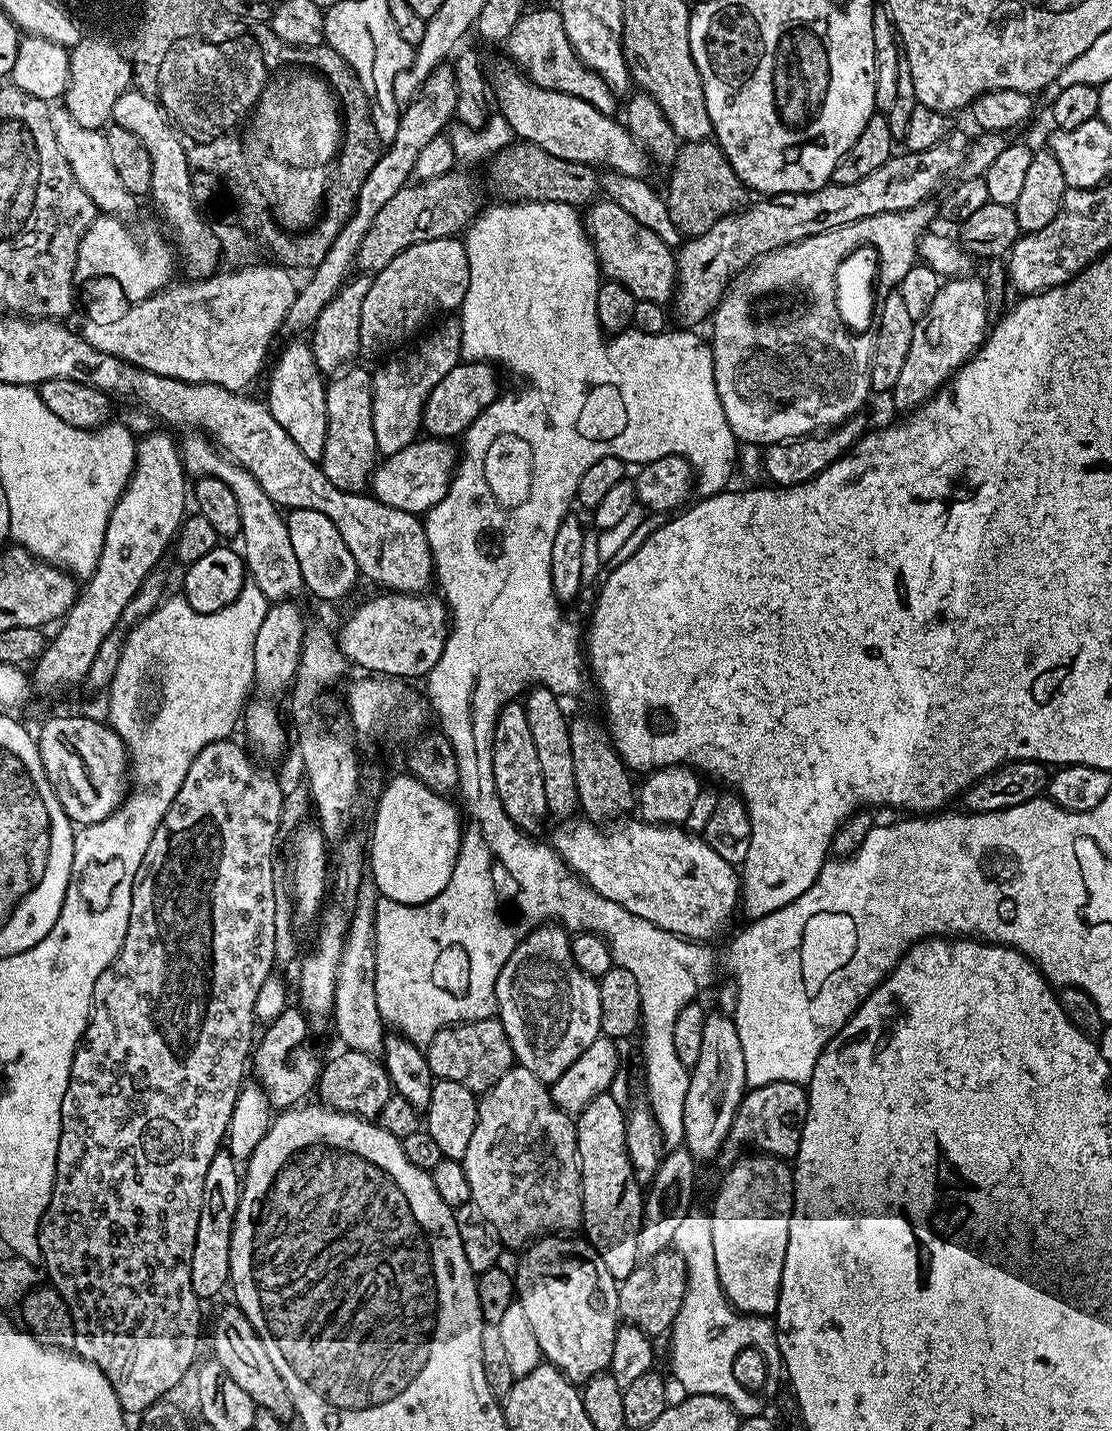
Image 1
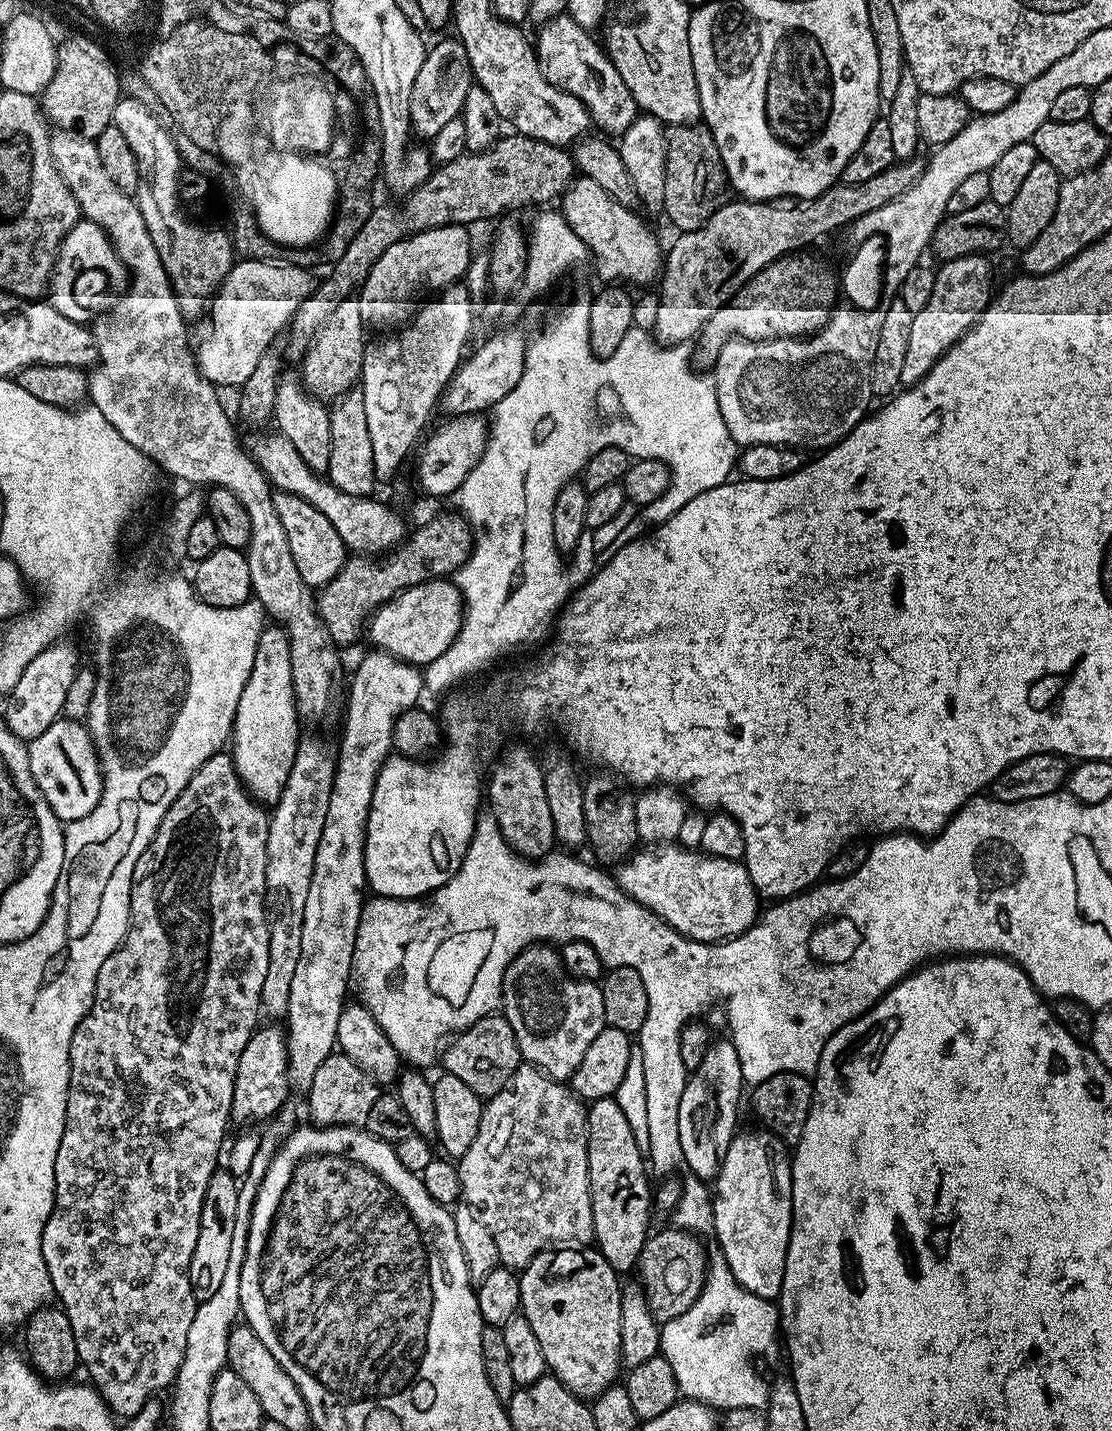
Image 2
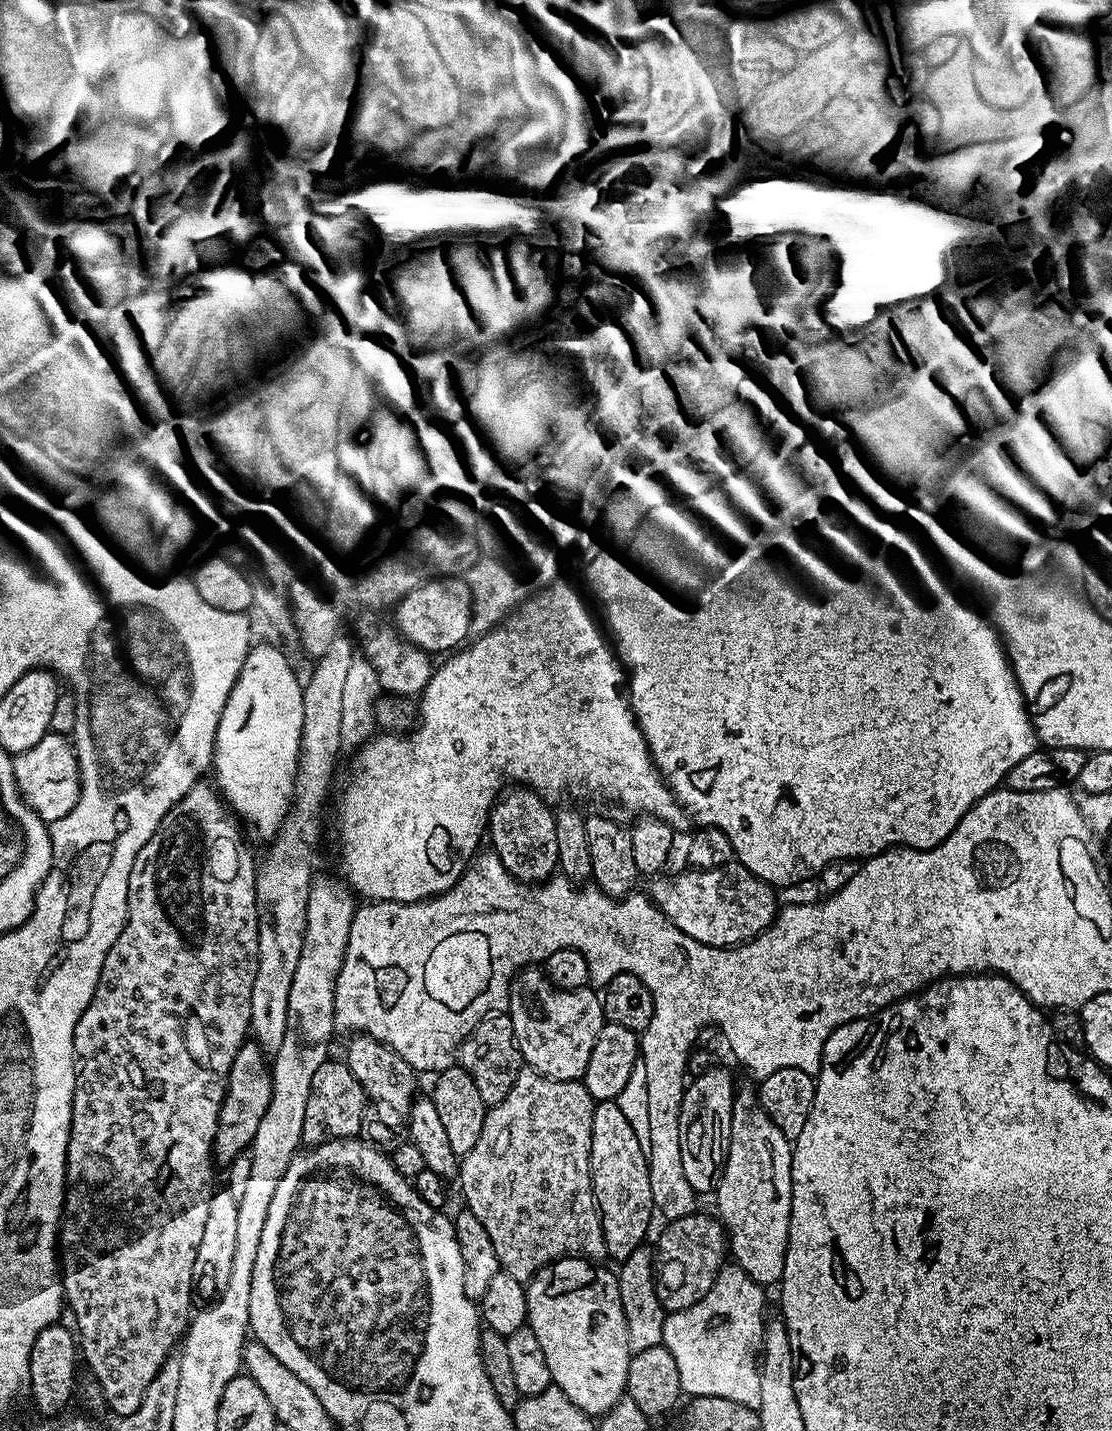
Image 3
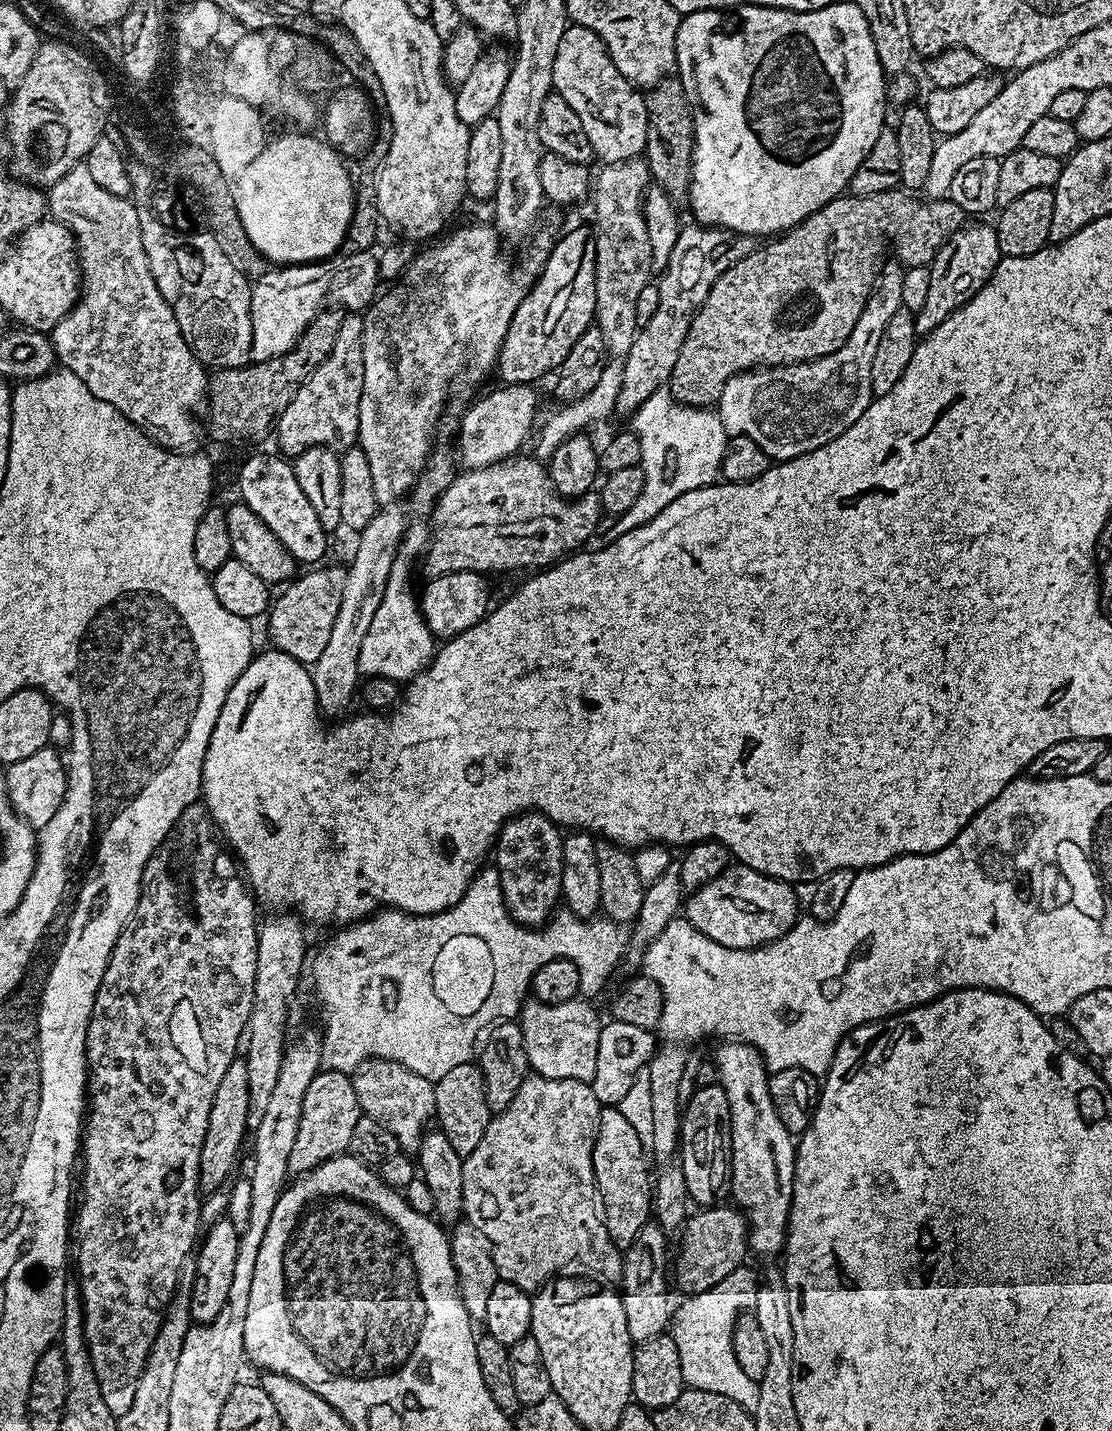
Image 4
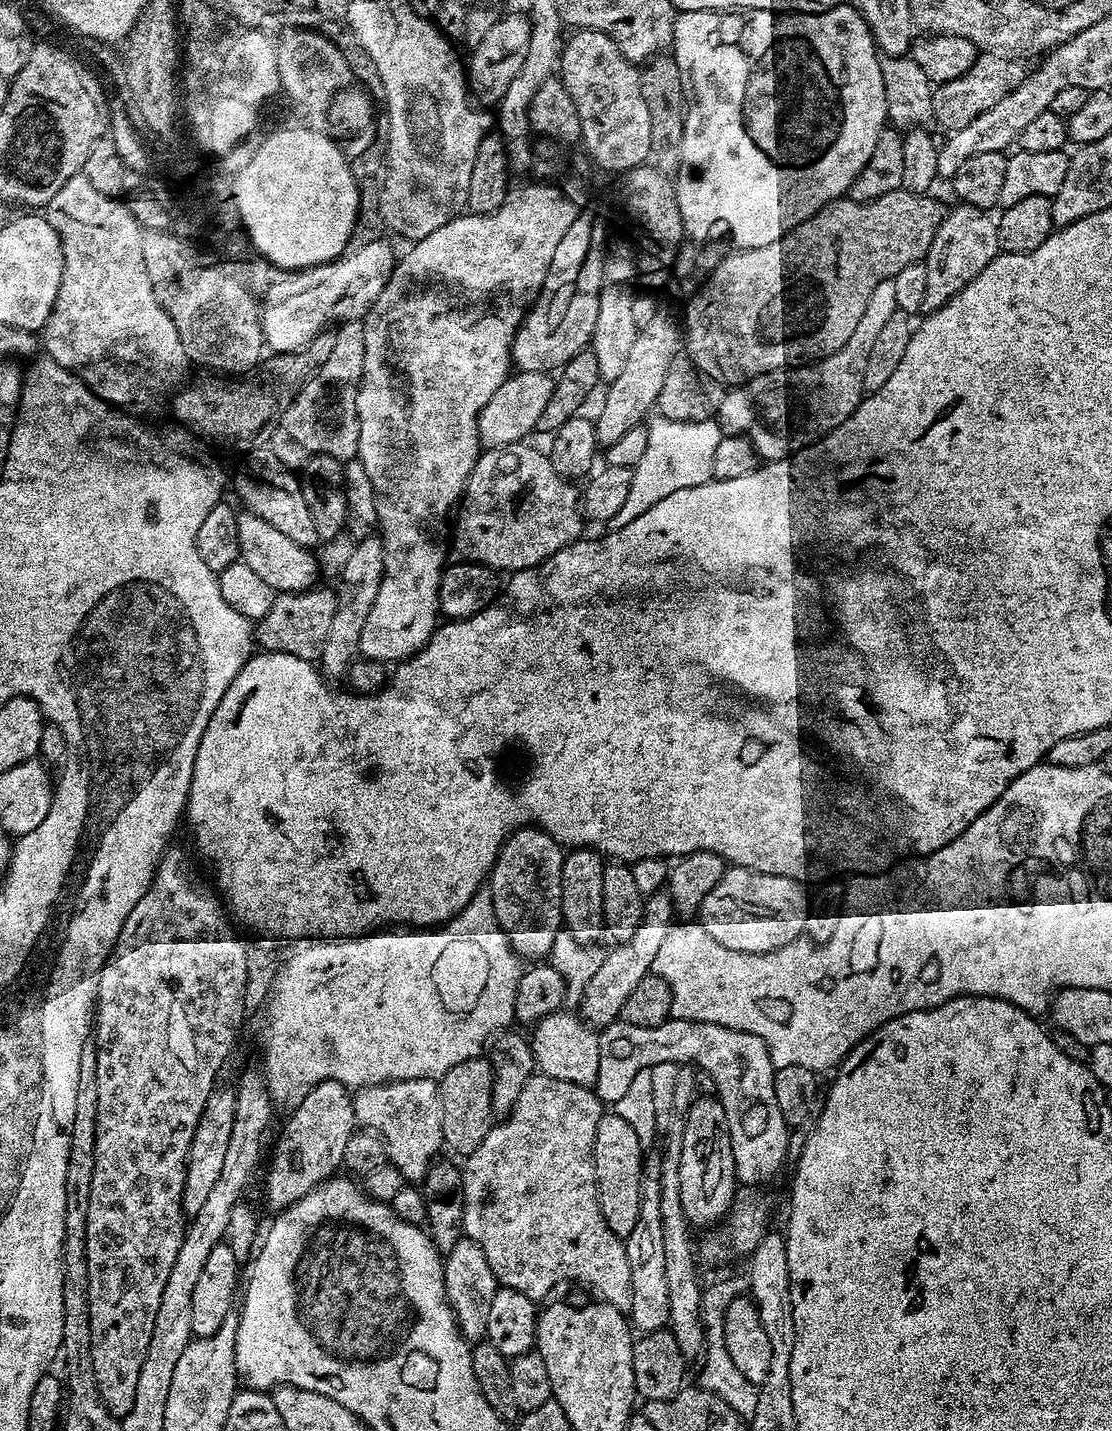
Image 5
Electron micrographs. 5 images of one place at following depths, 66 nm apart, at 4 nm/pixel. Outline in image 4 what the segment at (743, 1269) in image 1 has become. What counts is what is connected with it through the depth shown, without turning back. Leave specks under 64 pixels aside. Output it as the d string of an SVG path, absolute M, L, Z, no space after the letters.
M724 1042L714 1055L719 1085L730 1106L734 1145L730 1150L730 1192L748 1218L748 1246L760 1256L779 1257L788 1231L792 1183L796 1173L796 1144L770 1098L769 1070L758 1049L749 1044Z

